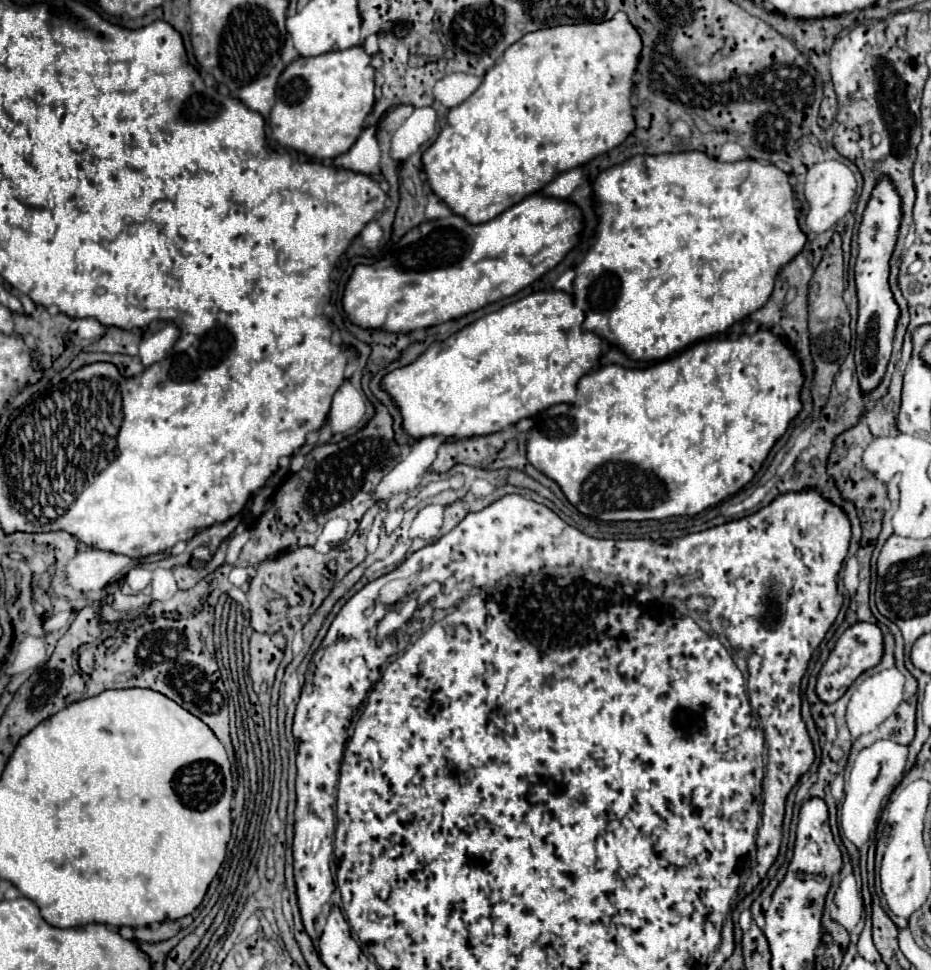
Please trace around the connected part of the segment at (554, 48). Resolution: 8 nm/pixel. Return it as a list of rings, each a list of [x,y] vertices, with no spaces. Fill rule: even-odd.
[[[619,12],[611,22],[599,22],[599,24],[579,24],[579,26],[555,26],[547,30],[537,30],[531,34],[525,34],[519,42],[509,46],[501,58],[499,64],[495,64],[487,76],[483,78],[481,86],[459,106],[451,108],[447,114],[447,124],[439,132],[437,140],[423,152],[423,170],[427,176],[427,184],[435,196],[439,196],[441,202],[445,202],[457,216],[465,218],[469,224],[483,224],[501,214],[503,210],[511,208],[515,202],[521,202],[523,198],[539,192],[545,188],[555,176],[561,172],[567,172],[571,168],[577,168],[595,156],[619,146],[633,130],[635,130],[635,120],[633,120],[633,106],[631,106],[631,94],[633,94],[633,72],[637,66],[641,54],[641,38],[639,32],[631,26],[627,20],[627,14]]]

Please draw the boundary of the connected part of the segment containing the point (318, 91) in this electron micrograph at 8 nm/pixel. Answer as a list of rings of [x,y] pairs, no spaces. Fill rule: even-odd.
[[[363,46],[327,52],[313,58],[297,58],[291,62],[277,82],[277,98],[269,114],[271,138],[285,148],[307,154],[313,160],[331,160],[345,154],[361,134],[365,118],[371,114],[375,104],[375,70],[369,66],[369,62],[371,56],[363,50]]]

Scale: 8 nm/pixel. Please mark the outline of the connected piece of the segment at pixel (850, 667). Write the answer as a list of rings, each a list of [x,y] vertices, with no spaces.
[[[857,622],[855,626],[847,628],[841,638],[837,640],[835,644],[835,650],[829,654],[827,662],[823,664],[819,676],[817,676],[817,686],[815,686],[815,692],[819,696],[819,700],[823,700],[825,704],[833,704],[837,702],[845,692],[847,688],[853,684],[853,680],[863,674],[865,670],[873,668],[879,664],[883,656],[883,634],[881,630],[871,624],[871,622]]]

